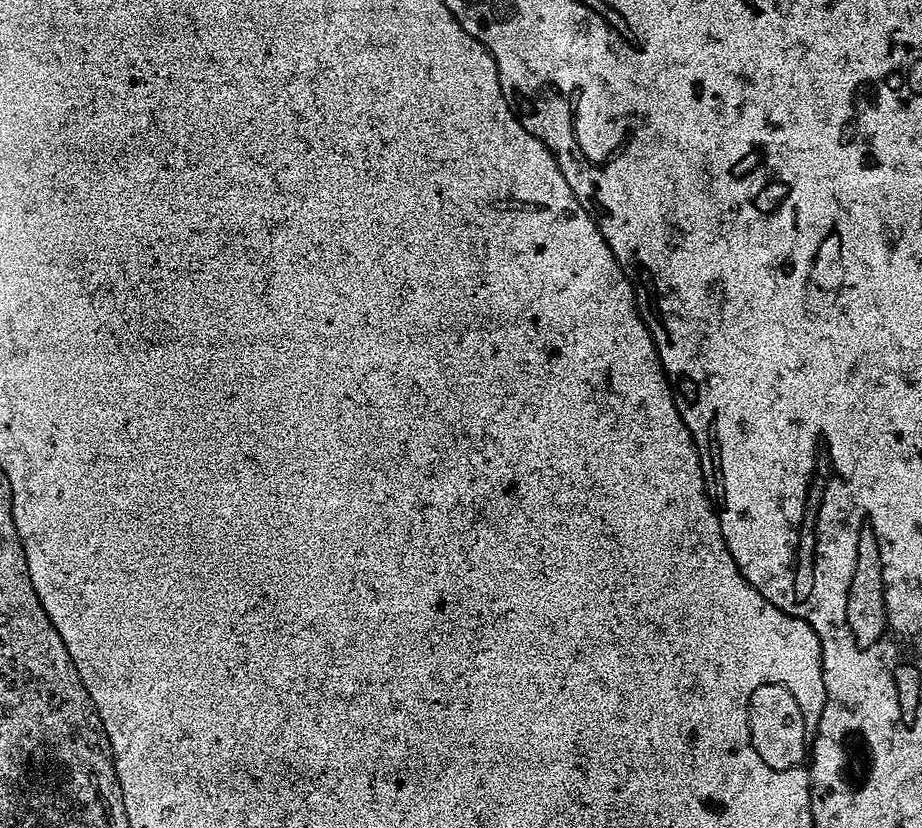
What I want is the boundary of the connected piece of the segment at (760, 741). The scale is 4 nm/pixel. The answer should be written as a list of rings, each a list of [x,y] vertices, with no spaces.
[[[784,682],[763,684],[754,690],[754,694],[750,694],[748,703],[748,721],[754,750],[770,754],[768,765],[774,770],[801,767],[810,748],[810,724],[804,721],[802,715],[792,713],[796,708],[796,696],[788,688],[791,687]]]

